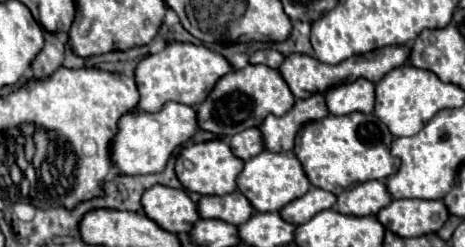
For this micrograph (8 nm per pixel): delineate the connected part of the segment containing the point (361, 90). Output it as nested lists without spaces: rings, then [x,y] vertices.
[[[368,79],[344,83],[340,87],[332,87],[326,93],[328,111],[332,115],[348,115],[352,111],[372,113],[374,97],[376,97],[376,87]]]

